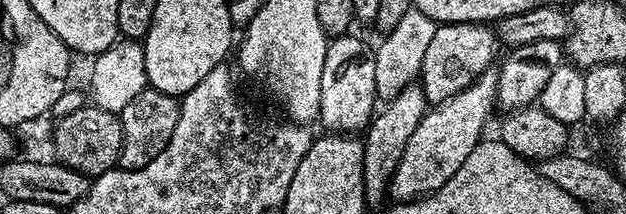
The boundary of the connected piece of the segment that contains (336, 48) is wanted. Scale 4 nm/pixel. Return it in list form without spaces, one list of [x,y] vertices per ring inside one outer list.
[[[355,32],[340,34],[328,41],[325,68],[321,72],[321,104],[318,116],[318,121],[323,122],[324,131],[352,136],[366,131],[377,110],[374,56],[372,43],[362,42]]]

